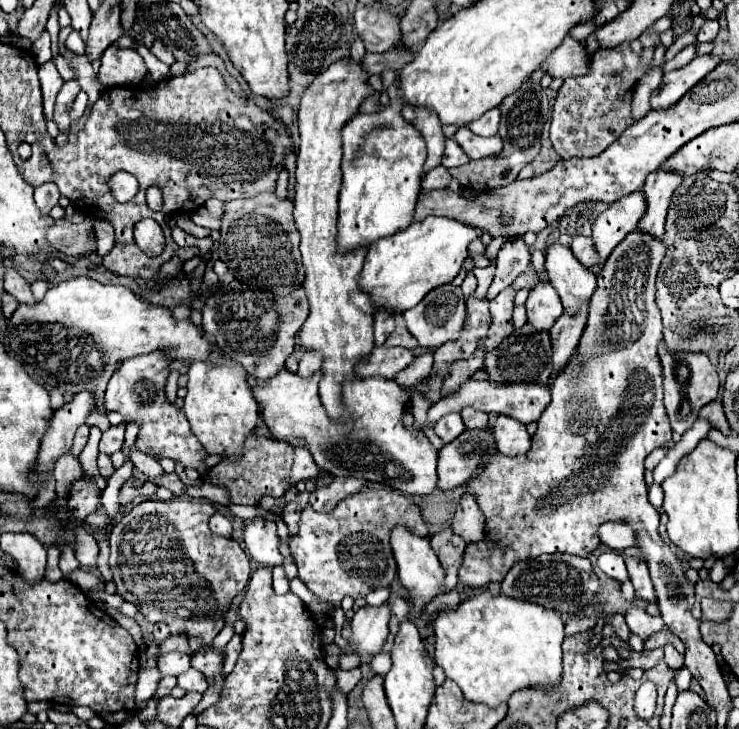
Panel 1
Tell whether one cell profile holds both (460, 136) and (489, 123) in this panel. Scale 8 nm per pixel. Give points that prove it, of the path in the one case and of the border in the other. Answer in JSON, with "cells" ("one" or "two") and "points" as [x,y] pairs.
{"cells":"two","points":[[467,126],[473,133],[475,133],[475,135],[480,135],[481,137],[492,137],[493,135],[500,133]]}

